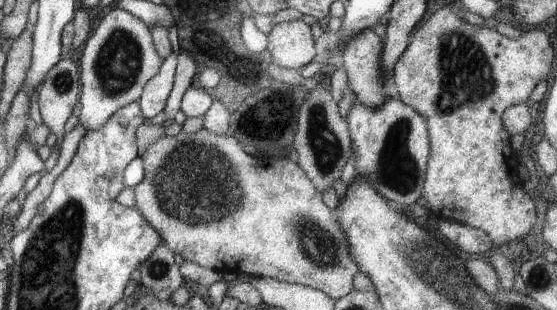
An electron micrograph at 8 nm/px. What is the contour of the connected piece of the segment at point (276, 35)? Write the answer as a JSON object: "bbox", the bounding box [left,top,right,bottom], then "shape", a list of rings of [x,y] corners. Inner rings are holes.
{"bbox":[266,20,316,70],"shape":[[[301,20],[281,22],[271,27],[267,35],[266,52],[271,53],[273,64],[285,69],[300,70],[316,59],[311,29]]]}

